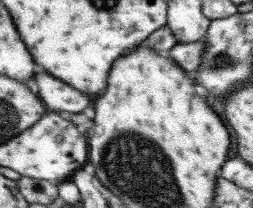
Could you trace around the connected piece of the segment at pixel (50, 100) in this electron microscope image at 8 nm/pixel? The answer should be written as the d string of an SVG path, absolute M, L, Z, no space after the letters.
M45 72L34 74L32 79L37 86L36 95L42 100L47 112L79 114L89 104L87 95L69 88L67 84L61 84Z

